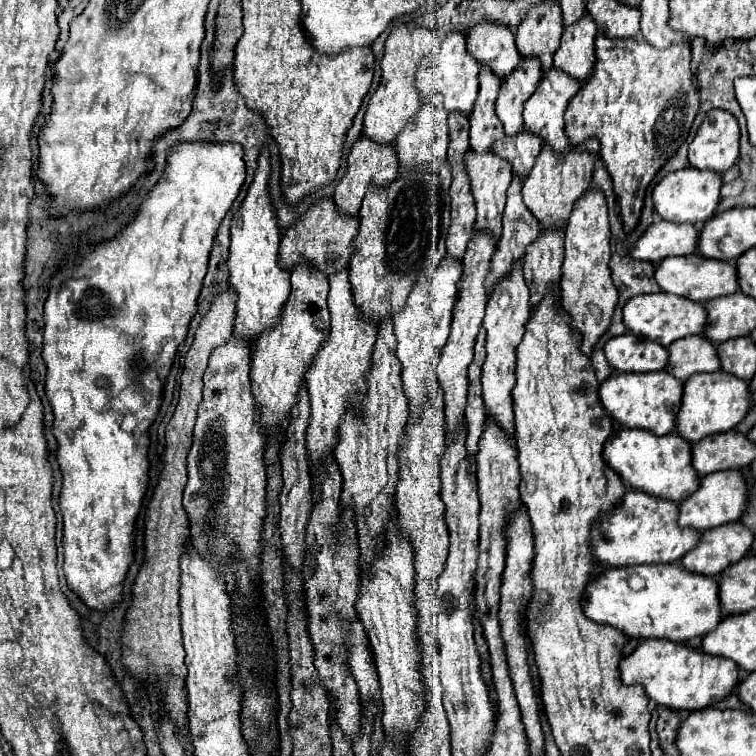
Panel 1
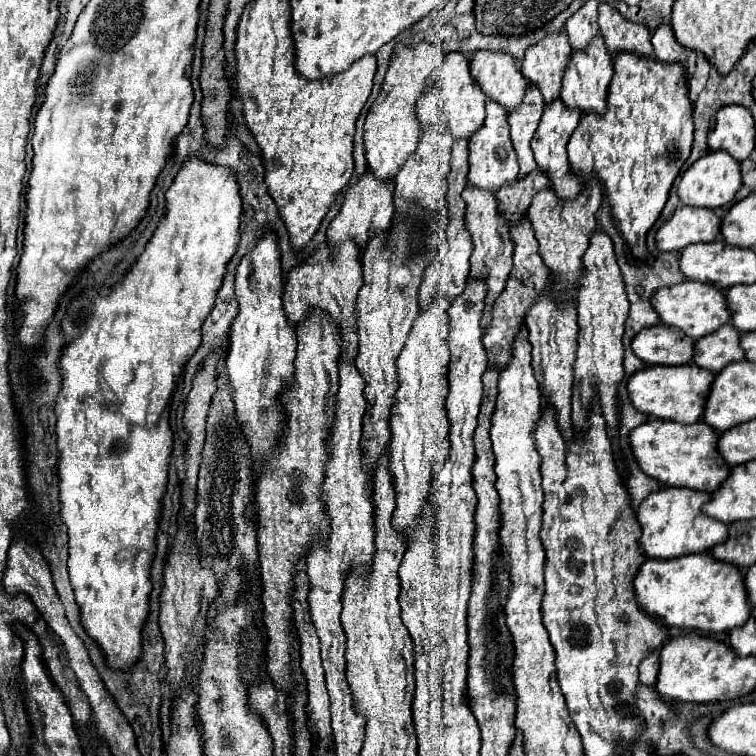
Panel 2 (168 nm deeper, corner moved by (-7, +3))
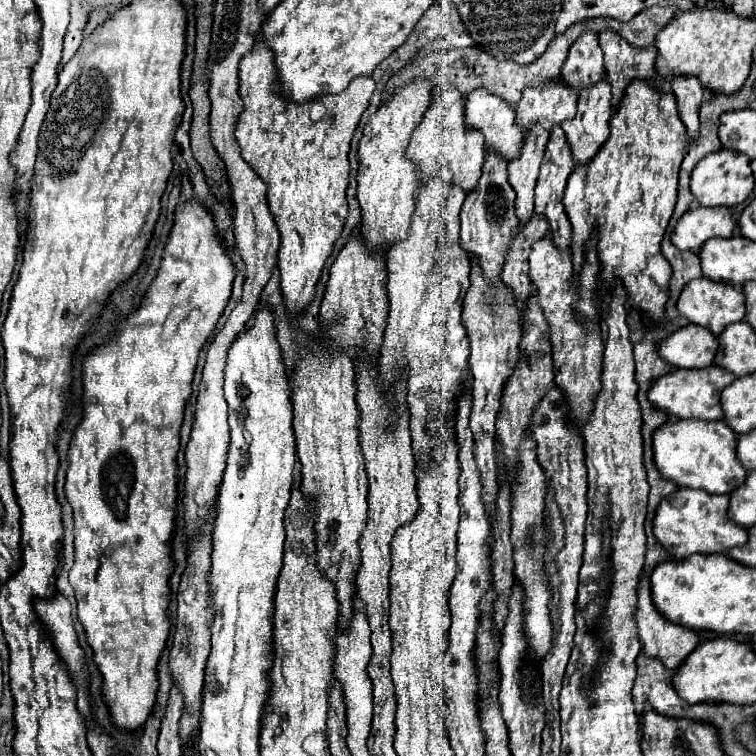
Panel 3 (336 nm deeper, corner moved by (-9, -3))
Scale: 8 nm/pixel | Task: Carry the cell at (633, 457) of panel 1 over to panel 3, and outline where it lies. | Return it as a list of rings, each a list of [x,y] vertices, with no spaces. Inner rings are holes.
[[[725,420],[665,422],[653,434],[653,454],[659,472],[679,486],[701,488],[711,494],[729,494],[747,478],[747,470],[737,458],[737,436],[727,428]]]

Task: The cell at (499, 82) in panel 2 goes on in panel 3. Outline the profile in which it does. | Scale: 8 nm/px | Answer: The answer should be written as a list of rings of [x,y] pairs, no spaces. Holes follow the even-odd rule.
[[[477,88],[469,94],[465,104],[465,122],[467,128],[479,130],[485,136],[485,150],[499,154],[507,164],[519,158],[523,148],[523,134],[519,134],[519,126],[515,126],[515,108],[507,106],[507,102],[499,102],[499,98],[487,94],[483,88]]]

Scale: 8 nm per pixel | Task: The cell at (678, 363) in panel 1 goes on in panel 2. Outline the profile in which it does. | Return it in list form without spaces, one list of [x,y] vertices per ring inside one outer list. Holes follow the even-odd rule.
[[[725,324],[695,342],[691,362],[699,368],[705,368],[717,374],[727,364],[739,362],[743,358],[745,354],[741,352],[741,346],[739,346],[739,332],[731,324]]]

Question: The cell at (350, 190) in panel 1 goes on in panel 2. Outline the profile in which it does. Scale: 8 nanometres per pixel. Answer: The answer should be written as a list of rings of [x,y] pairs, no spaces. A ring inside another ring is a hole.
[[[367,170],[357,180],[357,184],[345,192],[343,206],[327,228],[327,240],[331,240],[331,246],[339,244],[339,240],[343,240],[343,238],[353,238],[357,242],[357,246],[363,248],[363,244],[367,244],[367,240],[373,232],[389,230],[391,222],[393,222],[393,212],[395,212],[393,190],[395,190],[395,184],[391,180],[377,180],[375,174]]]

